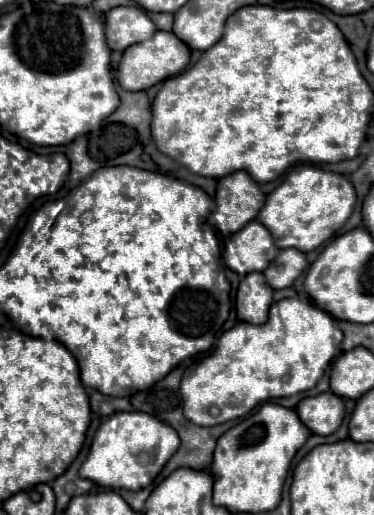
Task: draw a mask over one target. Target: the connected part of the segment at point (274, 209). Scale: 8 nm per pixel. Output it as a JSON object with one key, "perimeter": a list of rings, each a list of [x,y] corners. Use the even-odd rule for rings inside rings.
{"perimeter":[[[297,164],[289,170],[283,184],[267,196],[257,220],[273,234],[277,248],[309,252],[335,236],[351,216],[355,200],[355,188],[347,176],[327,172],[311,164]]]}

